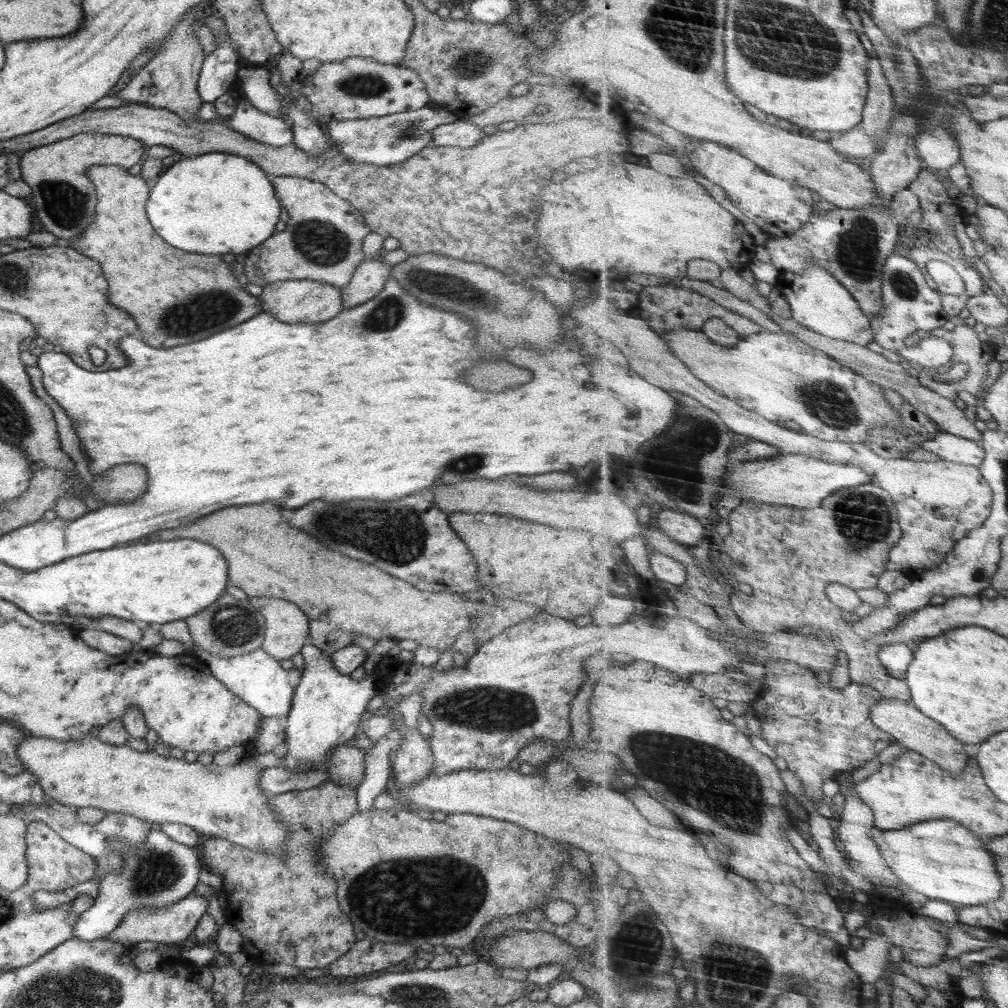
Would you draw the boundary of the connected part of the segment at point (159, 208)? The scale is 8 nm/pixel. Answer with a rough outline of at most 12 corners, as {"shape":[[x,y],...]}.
{"shape":[[226,153],[172,163],[149,190],[156,234],[244,254],[276,230],[271,177]]}

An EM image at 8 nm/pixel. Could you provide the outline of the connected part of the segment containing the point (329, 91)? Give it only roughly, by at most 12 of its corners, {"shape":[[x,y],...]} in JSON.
{"shape":[[350,57],[301,72],[323,120],[431,105],[415,70]]}

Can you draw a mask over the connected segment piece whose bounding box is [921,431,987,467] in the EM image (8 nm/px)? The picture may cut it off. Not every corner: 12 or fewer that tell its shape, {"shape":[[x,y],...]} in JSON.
{"shape":[[942,431],[922,449],[944,460],[978,466],[985,445]]}

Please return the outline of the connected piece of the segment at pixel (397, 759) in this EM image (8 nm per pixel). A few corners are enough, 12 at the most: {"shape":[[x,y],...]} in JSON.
{"shape":[[397,727],[404,741],[391,770],[400,789],[418,785],[433,772],[431,742],[418,728]]}

